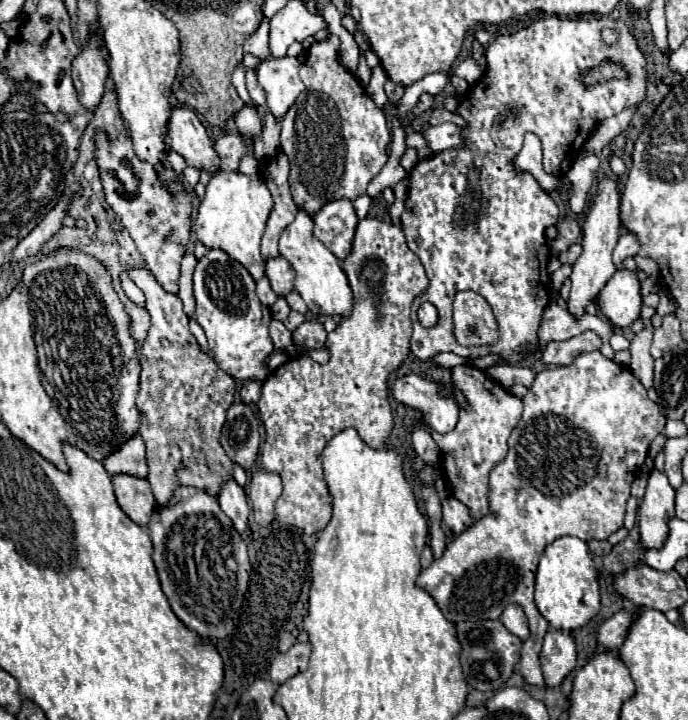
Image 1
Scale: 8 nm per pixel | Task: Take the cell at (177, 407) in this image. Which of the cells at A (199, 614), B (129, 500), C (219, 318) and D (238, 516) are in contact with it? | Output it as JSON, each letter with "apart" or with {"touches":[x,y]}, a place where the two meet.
{"A":{"touches":[187,486]},"B":{"touches":[151,491]},"C":{"touches":[219,365]},"D":{"touches":[223,485]}}

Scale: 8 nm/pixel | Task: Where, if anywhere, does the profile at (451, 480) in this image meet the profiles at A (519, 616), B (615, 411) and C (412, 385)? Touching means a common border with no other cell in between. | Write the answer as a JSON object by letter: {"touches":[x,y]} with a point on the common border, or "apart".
{"A":"apart","B":{"touches":[500,461]},"C":{"touches":[445,431]}}

